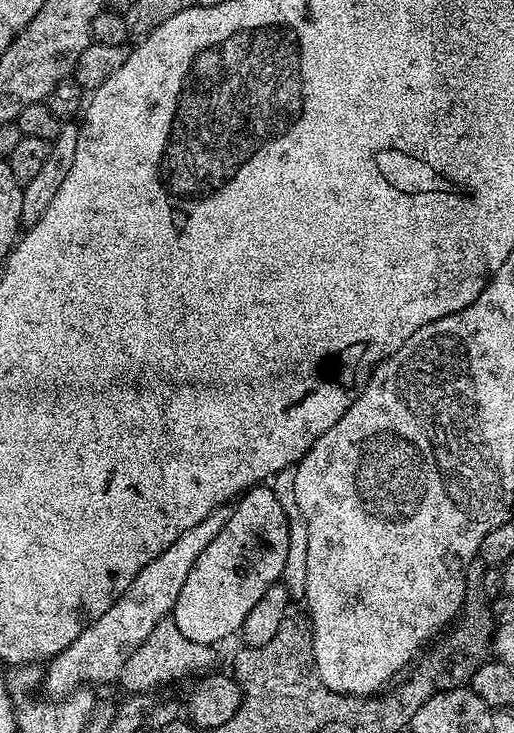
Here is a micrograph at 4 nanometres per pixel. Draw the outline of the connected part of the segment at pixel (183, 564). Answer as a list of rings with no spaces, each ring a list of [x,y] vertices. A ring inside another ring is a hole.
[[[231,503],[221,504],[203,520],[198,526],[190,526],[190,530],[182,530],[178,538],[154,562],[142,566],[142,570],[130,582],[130,586],[66,650],[62,650],[57,656],[47,661],[48,673],[44,676],[44,688],[49,692],[47,695],[52,698],[63,698],[76,692],[81,686],[93,686],[92,684],[108,684],[119,681],[120,674],[128,656],[134,651],[137,645],[147,642],[151,632],[159,622],[171,617],[172,608],[178,602],[178,594],[182,594],[182,586],[186,586],[186,578],[190,570],[194,570],[194,562],[206,550],[206,546],[222,534],[222,526],[230,522],[230,514],[233,505]]]

